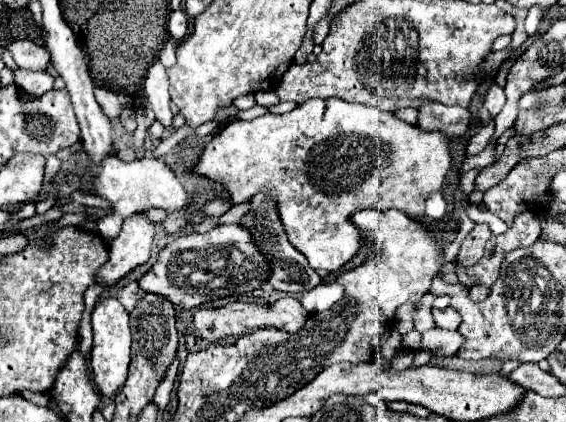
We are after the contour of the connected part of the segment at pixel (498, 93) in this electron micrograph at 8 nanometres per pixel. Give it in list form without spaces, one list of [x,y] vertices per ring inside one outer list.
[[[491,82],[489,90],[487,90],[487,94],[485,94],[485,100],[483,100],[485,108],[489,110],[489,114],[491,114],[491,116],[497,116],[497,114],[501,112],[501,108],[505,106],[505,102],[507,102],[507,98],[505,98],[505,88],[499,86],[497,82]]]

